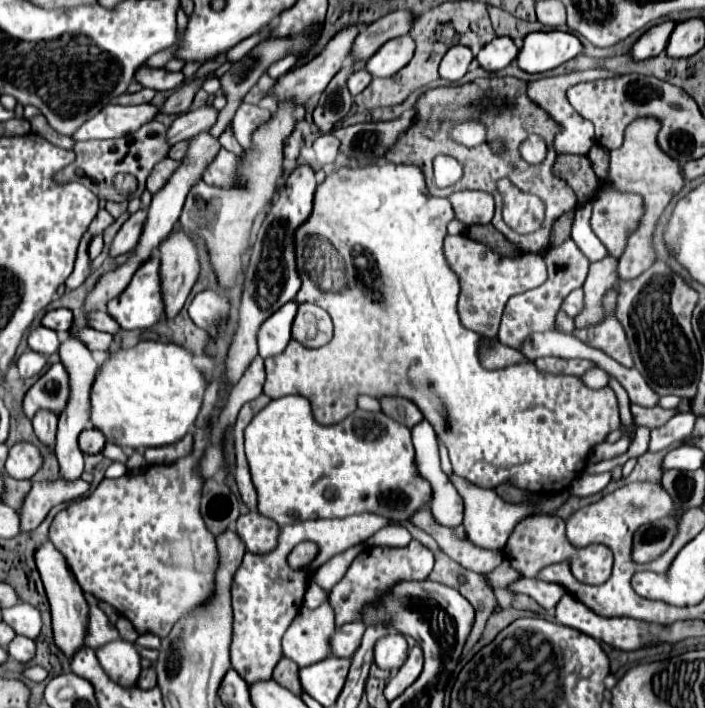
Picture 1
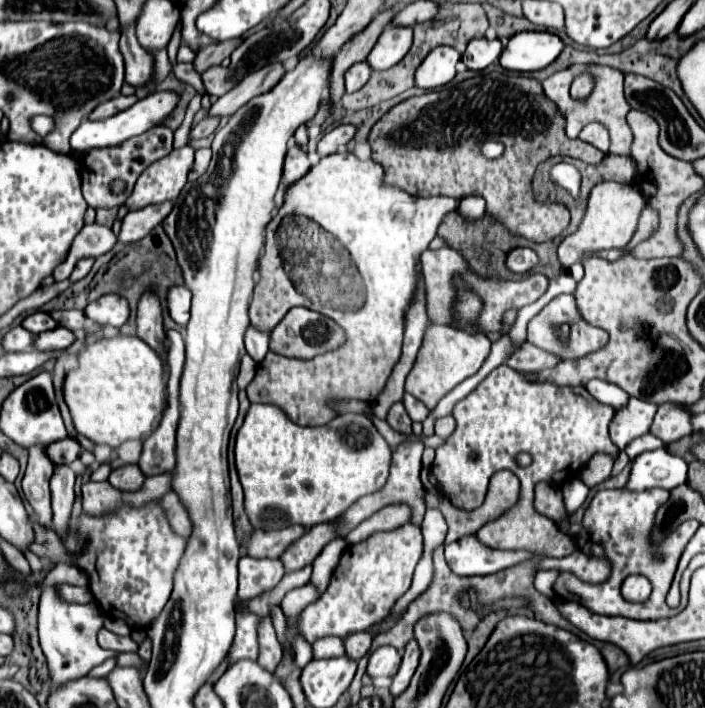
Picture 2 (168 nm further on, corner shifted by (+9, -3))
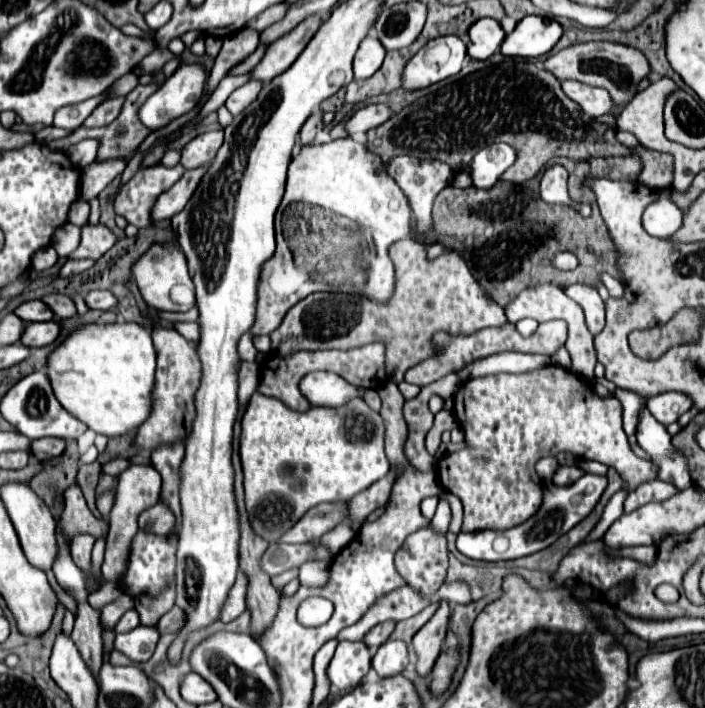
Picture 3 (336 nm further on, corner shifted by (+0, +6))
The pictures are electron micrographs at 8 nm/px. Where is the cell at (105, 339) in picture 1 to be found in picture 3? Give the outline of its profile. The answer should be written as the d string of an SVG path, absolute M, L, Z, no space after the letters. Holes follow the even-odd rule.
M46 321L46 323L26 323L22 335L20 335L20 343L26 347L44 347L48 343L52 343L60 333L60 327L56 321Z

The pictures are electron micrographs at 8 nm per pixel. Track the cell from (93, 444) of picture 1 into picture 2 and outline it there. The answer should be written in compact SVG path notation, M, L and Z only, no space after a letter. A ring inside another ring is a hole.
M69 436L65 440L47 446L47 454L53 462L73 462L79 458L79 452L81 452L81 444Z

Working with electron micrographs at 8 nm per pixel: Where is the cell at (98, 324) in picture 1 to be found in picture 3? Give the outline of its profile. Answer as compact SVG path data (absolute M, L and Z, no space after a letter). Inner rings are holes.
M48 293L44 295L40 301L44 301L52 313L60 319L66 319L66 317L72 317L76 313L76 307L74 307L74 301L68 297L68 295L62 295L62 293Z

